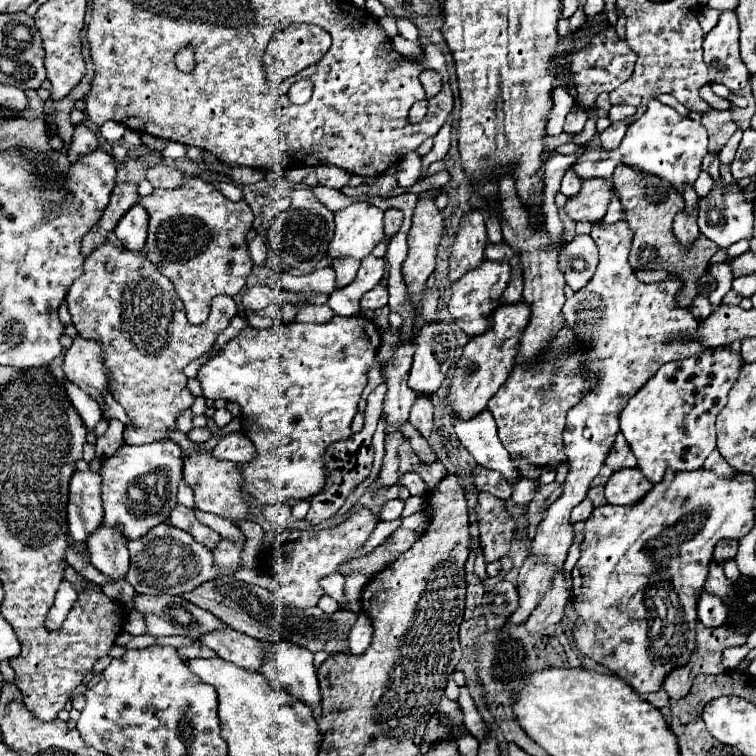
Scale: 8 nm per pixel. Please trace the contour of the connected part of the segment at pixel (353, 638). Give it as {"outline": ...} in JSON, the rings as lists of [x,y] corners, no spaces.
{"outline":[[[359,614],[357,624],[349,630],[347,652],[353,656],[361,656],[367,650],[367,646],[371,644],[371,632],[373,632],[373,628],[371,628],[369,618],[365,614]]]}

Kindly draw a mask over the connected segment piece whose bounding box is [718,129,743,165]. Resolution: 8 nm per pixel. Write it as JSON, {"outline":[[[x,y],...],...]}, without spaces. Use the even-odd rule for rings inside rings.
{"outline":[[[738,129],[718,154],[720,164],[730,165],[742,138],[742,130]]]}

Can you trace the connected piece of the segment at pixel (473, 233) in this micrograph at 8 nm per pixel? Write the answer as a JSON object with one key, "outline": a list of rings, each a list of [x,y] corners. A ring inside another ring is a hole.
{"outline":[[[473,210],[463,218],[451,250],[451,262],[449,262],[451,282],[461,280],[461,274],[471,272],[483,264],[485,246],[487,246],[485,216]]]}

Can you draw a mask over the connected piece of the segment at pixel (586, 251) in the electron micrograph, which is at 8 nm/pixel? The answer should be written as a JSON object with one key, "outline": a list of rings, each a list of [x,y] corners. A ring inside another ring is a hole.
{"outline":[[[577,234],[571,242],[563,242],[559,250],[559,270],[573,290],[579,290],[589,282],[595,266],[597,246],[589,234]]]}

